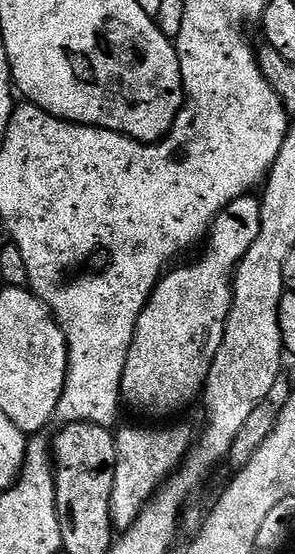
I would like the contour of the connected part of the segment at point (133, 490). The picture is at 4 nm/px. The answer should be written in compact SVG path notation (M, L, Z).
M121 427L116 428L117 456L115 457L115 485L111 489L111 521L114 528L124 529L139 517L141 508L149 502L162 483L181 465L195 442L195 431L189 427Z

